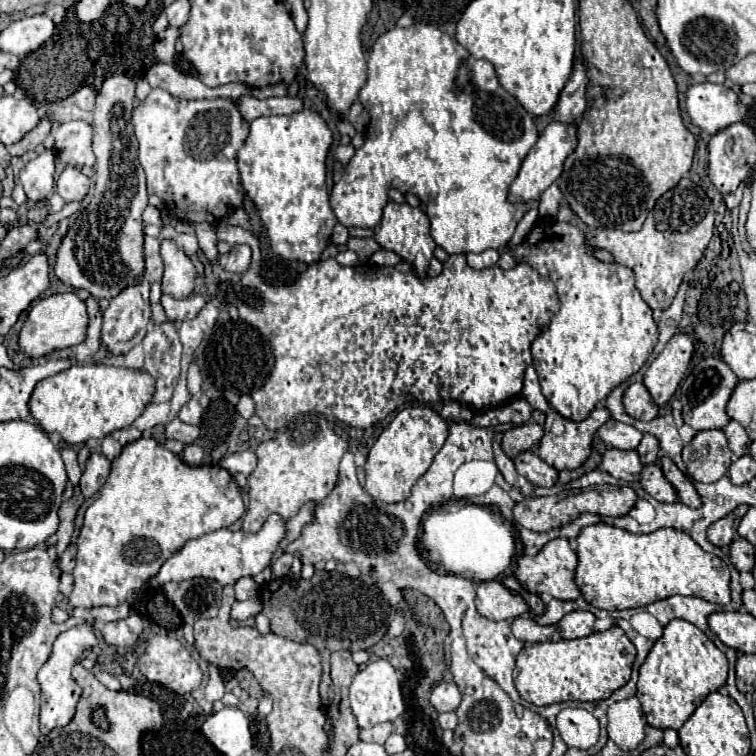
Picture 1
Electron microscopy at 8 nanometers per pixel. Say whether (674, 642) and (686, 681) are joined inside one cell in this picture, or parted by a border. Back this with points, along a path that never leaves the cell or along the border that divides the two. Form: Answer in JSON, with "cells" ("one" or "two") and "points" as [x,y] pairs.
{"cells":"one","points":[[690,663],[689,680]]}

